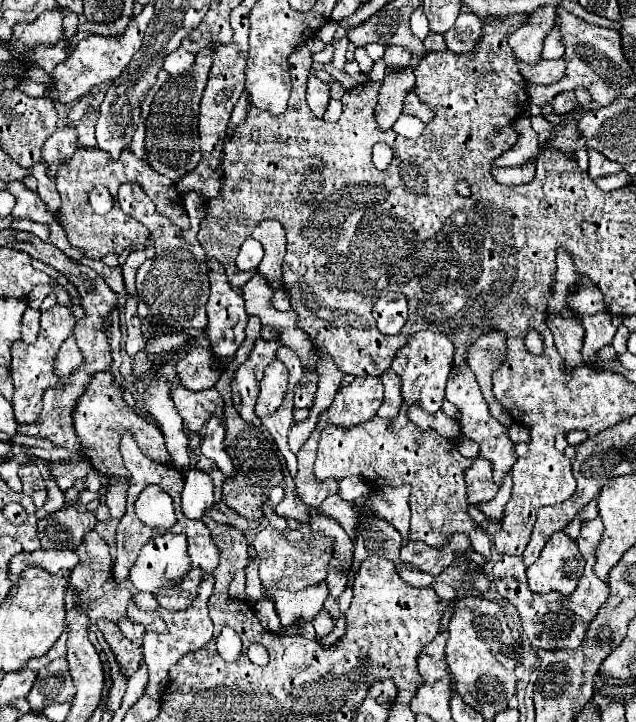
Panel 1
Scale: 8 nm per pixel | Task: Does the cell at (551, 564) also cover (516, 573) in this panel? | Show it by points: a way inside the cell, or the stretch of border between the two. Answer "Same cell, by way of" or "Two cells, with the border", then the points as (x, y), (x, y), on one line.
Two cells, with the border (527, 568), (528, 585), (533, 592), (545, 594), (560, 592), (562, 595), (568, 596), (576, 590), (578, 581), (583, 575), (585, 559), (582, 555)

